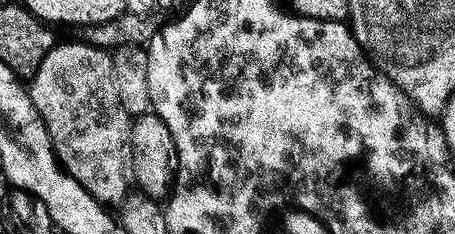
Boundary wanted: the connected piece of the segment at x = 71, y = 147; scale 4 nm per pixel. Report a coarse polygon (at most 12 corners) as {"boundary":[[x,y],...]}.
{"boundary":[[58,45],[28,85],[54,151],[101,205],[136,177],[115,54]]}

